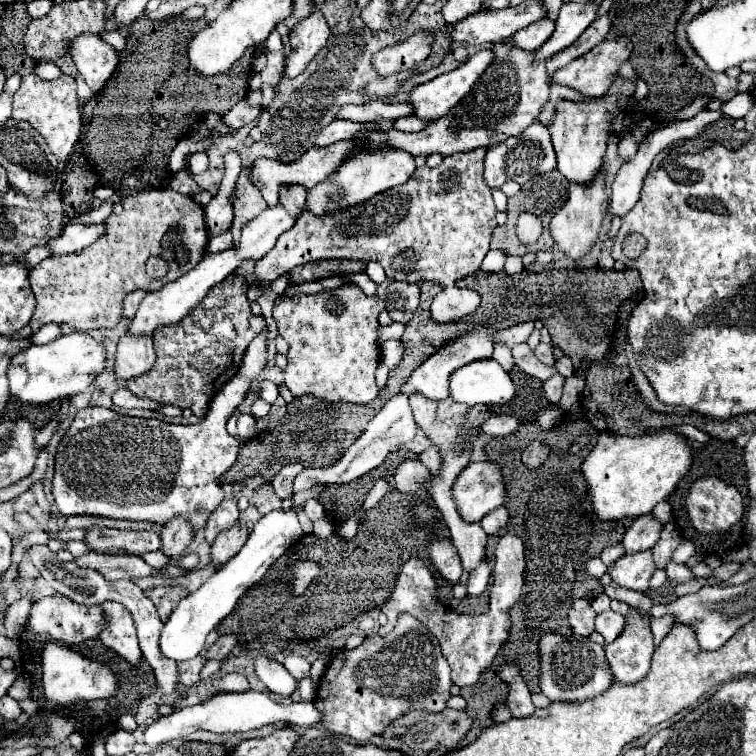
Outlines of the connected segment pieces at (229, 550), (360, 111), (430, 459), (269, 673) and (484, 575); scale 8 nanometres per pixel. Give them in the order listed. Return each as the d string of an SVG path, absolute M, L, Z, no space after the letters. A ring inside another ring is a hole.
M234 523L230 529L224 529L212 543L212 565L224 565L230 561L246 539L248 529L242 523Z
M370 101L366 105L344 105L338 111L338 119L348 119L348 121L370 121L374 117L406 117L410 115L412 105L408 101L402 103L380 103L380 101Z
M430 447L420 454L420 461L433 475L437 475L441 467L440 454L437 447Z
M256 657L254 659L254 669L256 675L260 677L260 681L272 691L272 693L280 693L284 697L290 697L296 689L296 679L286 671L286 667L278 661L272 661L268 657Z
M482 559L480 565L474 571L470 571L468 595L480 595L488 587L488 579L490 579L490 565L486 559Z

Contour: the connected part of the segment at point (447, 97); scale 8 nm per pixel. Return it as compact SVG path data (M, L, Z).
M482 49L458 69L414 87L410 93L410 101L414 103L416 115L432 123L444 113L448 113L448 109L452 109L468 93L468 89L472 89L472 85L478 81L480 73L484 73L490 61L492 51Z

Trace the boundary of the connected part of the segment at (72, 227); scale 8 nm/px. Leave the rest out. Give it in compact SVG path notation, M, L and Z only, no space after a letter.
M70 223L66 225L64 233L58 237L48 239L48 247L52 247L54 255L64 255L64 253L74 253L78 249L84 249L98 241L106 233L104 223L96 225L84 225L84 223Z

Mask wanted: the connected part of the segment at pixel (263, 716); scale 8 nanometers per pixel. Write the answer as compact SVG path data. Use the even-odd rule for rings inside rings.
M248 689L248 691L238 691L238 693L216 693L212 697L208 697L206 701L192 705L192 707L184 707L184 709L176 709L172 715L168 717L160 717L156 723L148 725L144 737L146 743L152 745L154 749L186 737L194 731L212 731L212 733L240 733L240 731L250 731L250 729L260 729L264 725L272 725L278 721L286 721L292 727L312 727L316 723L320 723L320 711L314 707L312 701L300 701L300 703L274 703L266 693Z

